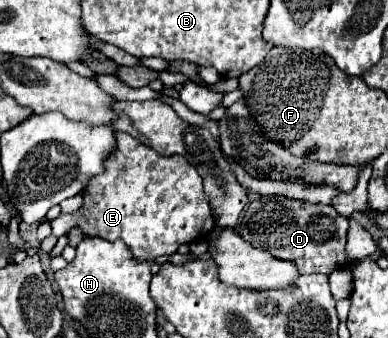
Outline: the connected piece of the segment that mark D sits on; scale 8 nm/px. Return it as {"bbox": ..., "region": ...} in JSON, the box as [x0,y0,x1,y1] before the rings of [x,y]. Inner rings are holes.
{"bbox":[238,196,348,274],"region":[[[286,196],[256,198],[246,206],[242,222],[238,226],[238,232],[246,242],[254,244],[254,248],[266,250],[268,254],[280,260],[294,262],[300,274],[314,274],[314,272],[330,274],[336,268],[344,268],[346,230],[348,230],[348,220],[340,216],[332,206],[310,204]]]}

